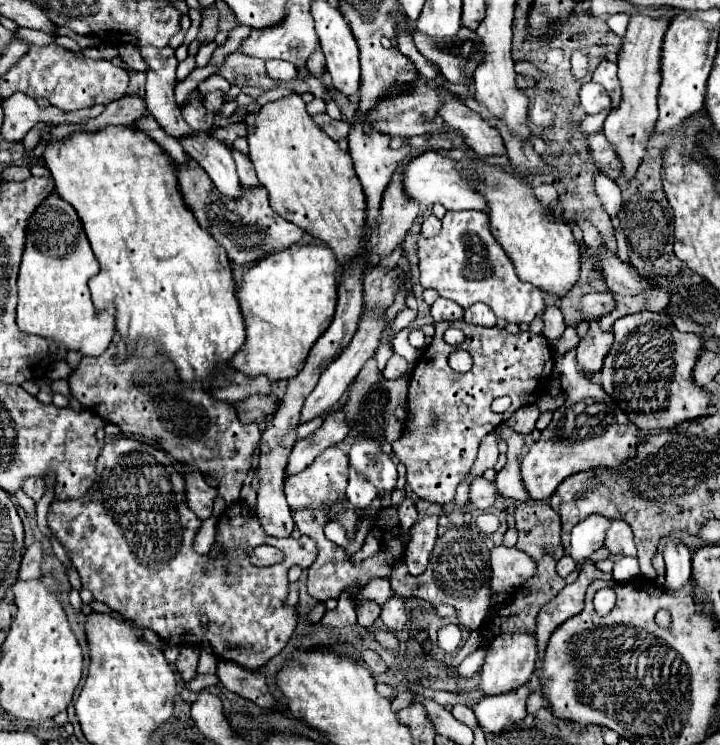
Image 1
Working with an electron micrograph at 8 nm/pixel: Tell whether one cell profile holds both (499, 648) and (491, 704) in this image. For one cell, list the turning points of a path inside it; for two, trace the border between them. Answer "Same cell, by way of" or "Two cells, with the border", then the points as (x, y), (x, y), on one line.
Two cells, with the border (483, 696), (495, 694), (508, 694), (508, 691), (515, 691), (516, 689), (525, 686), (525, 684), (528, 684)

